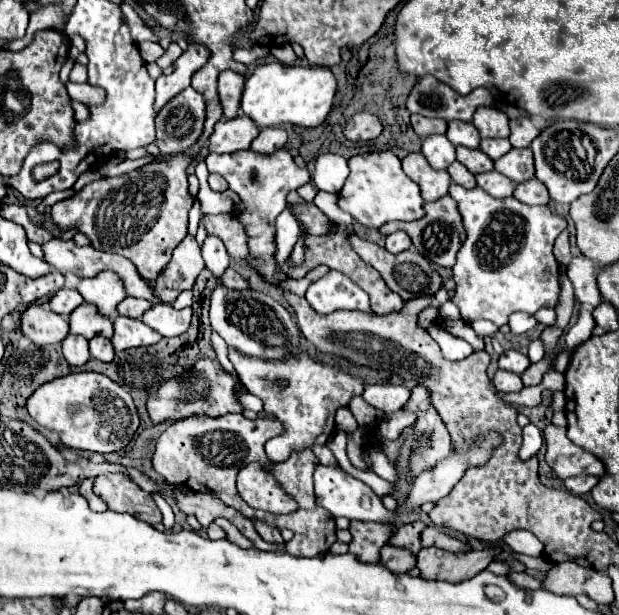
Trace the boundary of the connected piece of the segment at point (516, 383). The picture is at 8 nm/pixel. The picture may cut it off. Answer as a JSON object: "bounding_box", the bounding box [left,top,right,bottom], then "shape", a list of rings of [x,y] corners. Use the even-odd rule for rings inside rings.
{"bounding_box":[492,370,524,392],"shape":[[[498,370],[492,384],[496,386],[496,390],[502,390],[502,392],[520,392],[524,388],[520,376],[508,370]]]}

